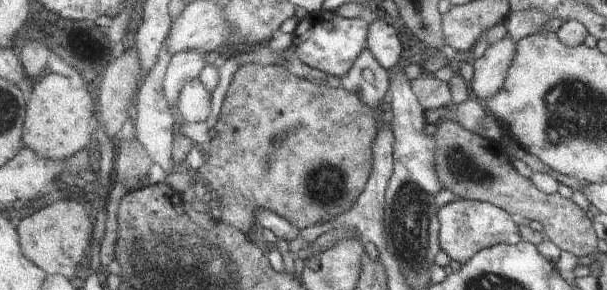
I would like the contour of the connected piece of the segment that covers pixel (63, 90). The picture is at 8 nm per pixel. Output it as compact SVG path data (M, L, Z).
M49 72L33 86L33 93L29 98L24 141L41 157L69 160L70 157L94 145L96 139L91 133L91 121L97 119L95 99L89 87L79 89L65 75Z

